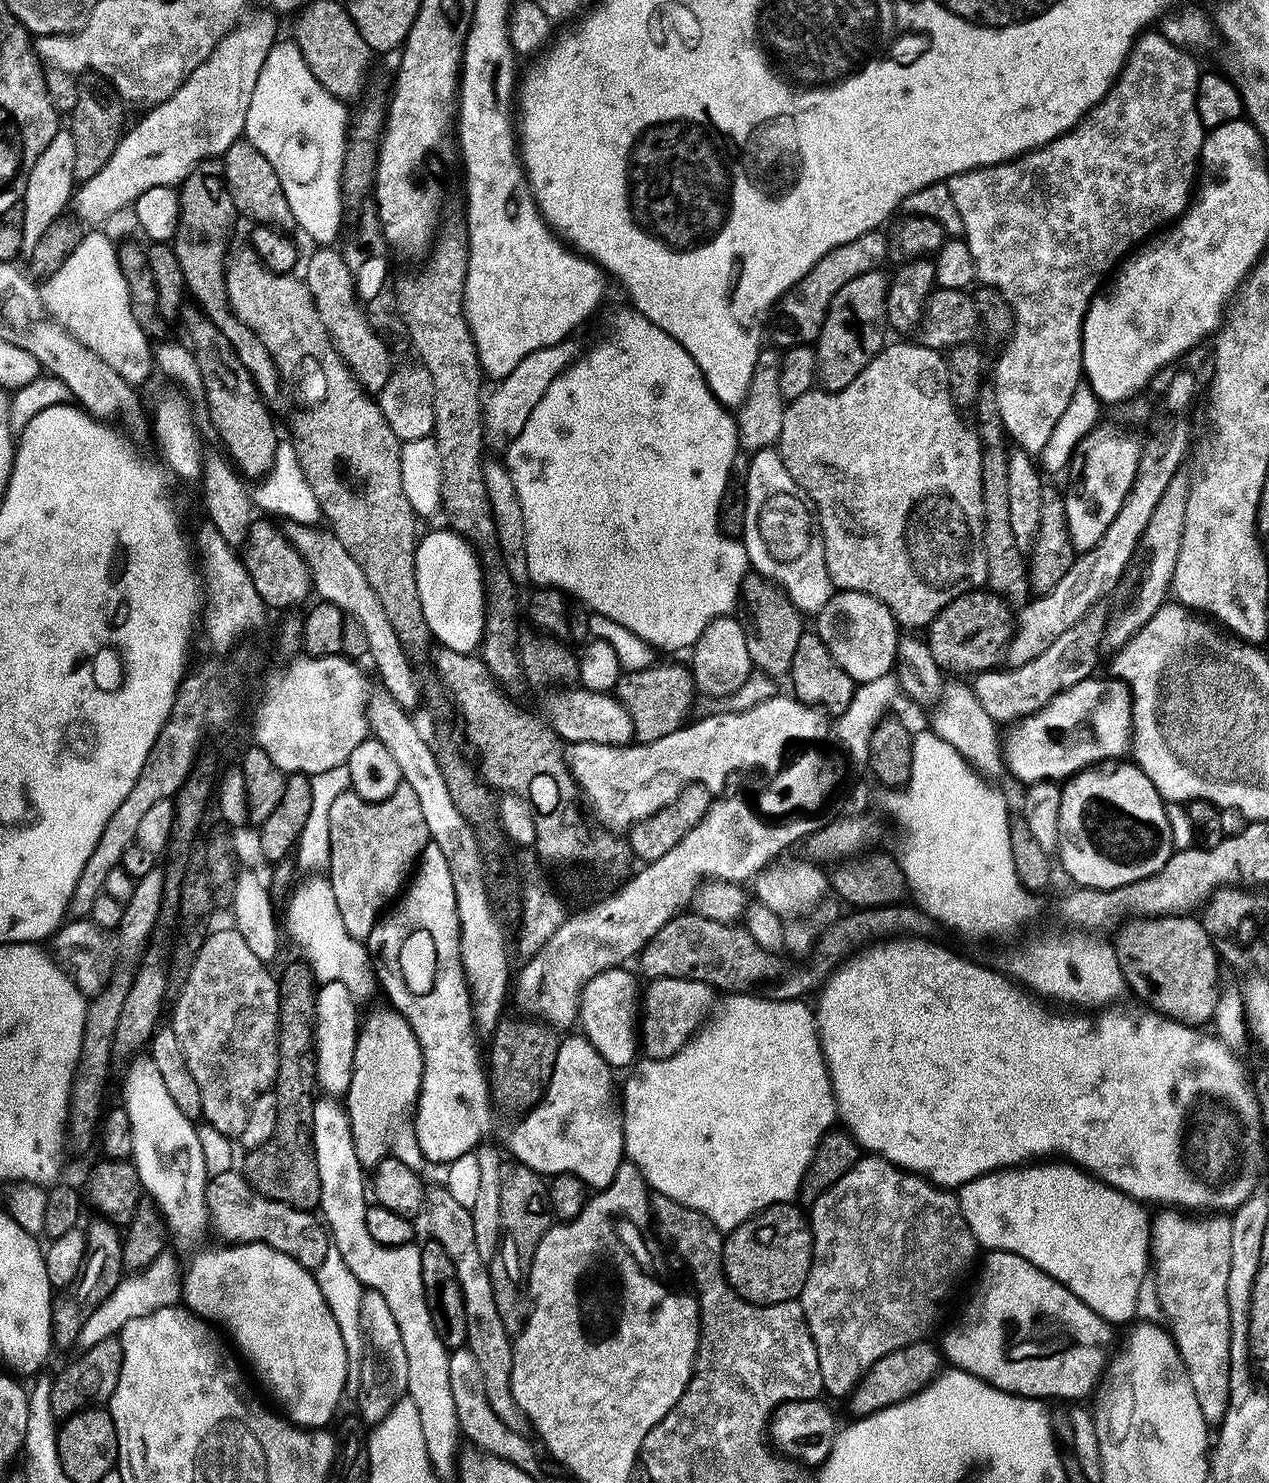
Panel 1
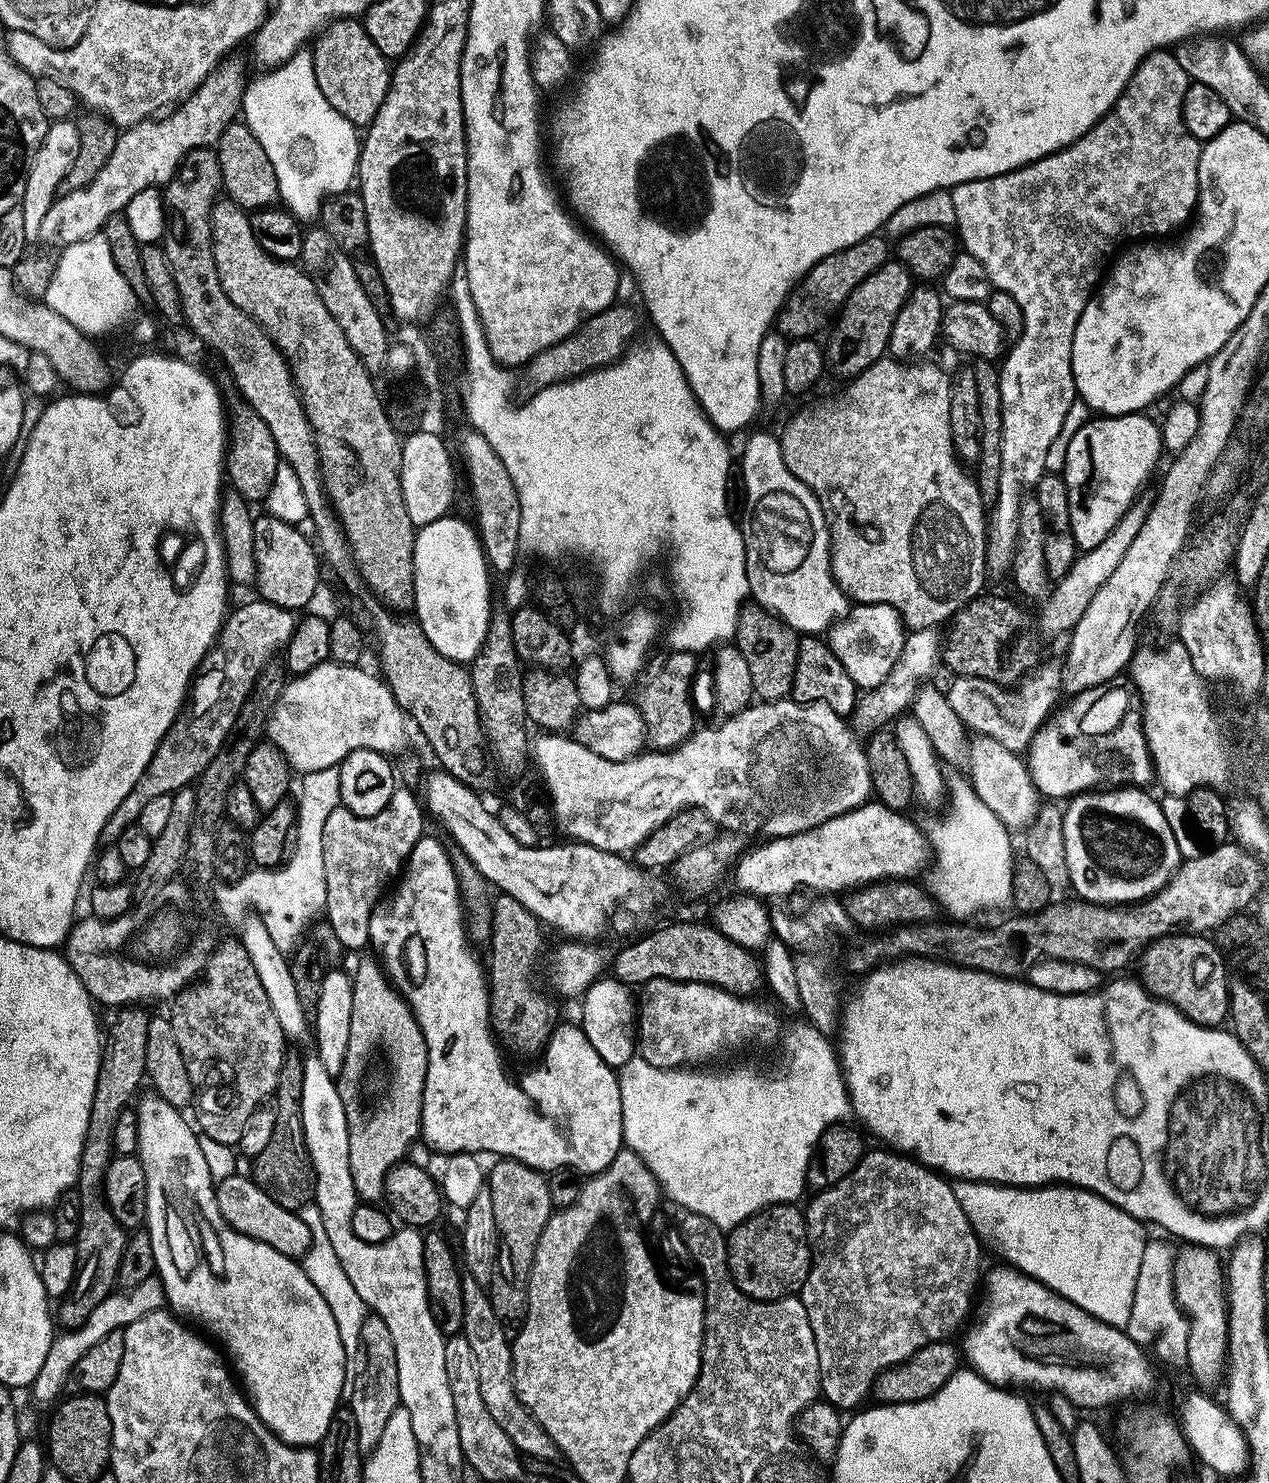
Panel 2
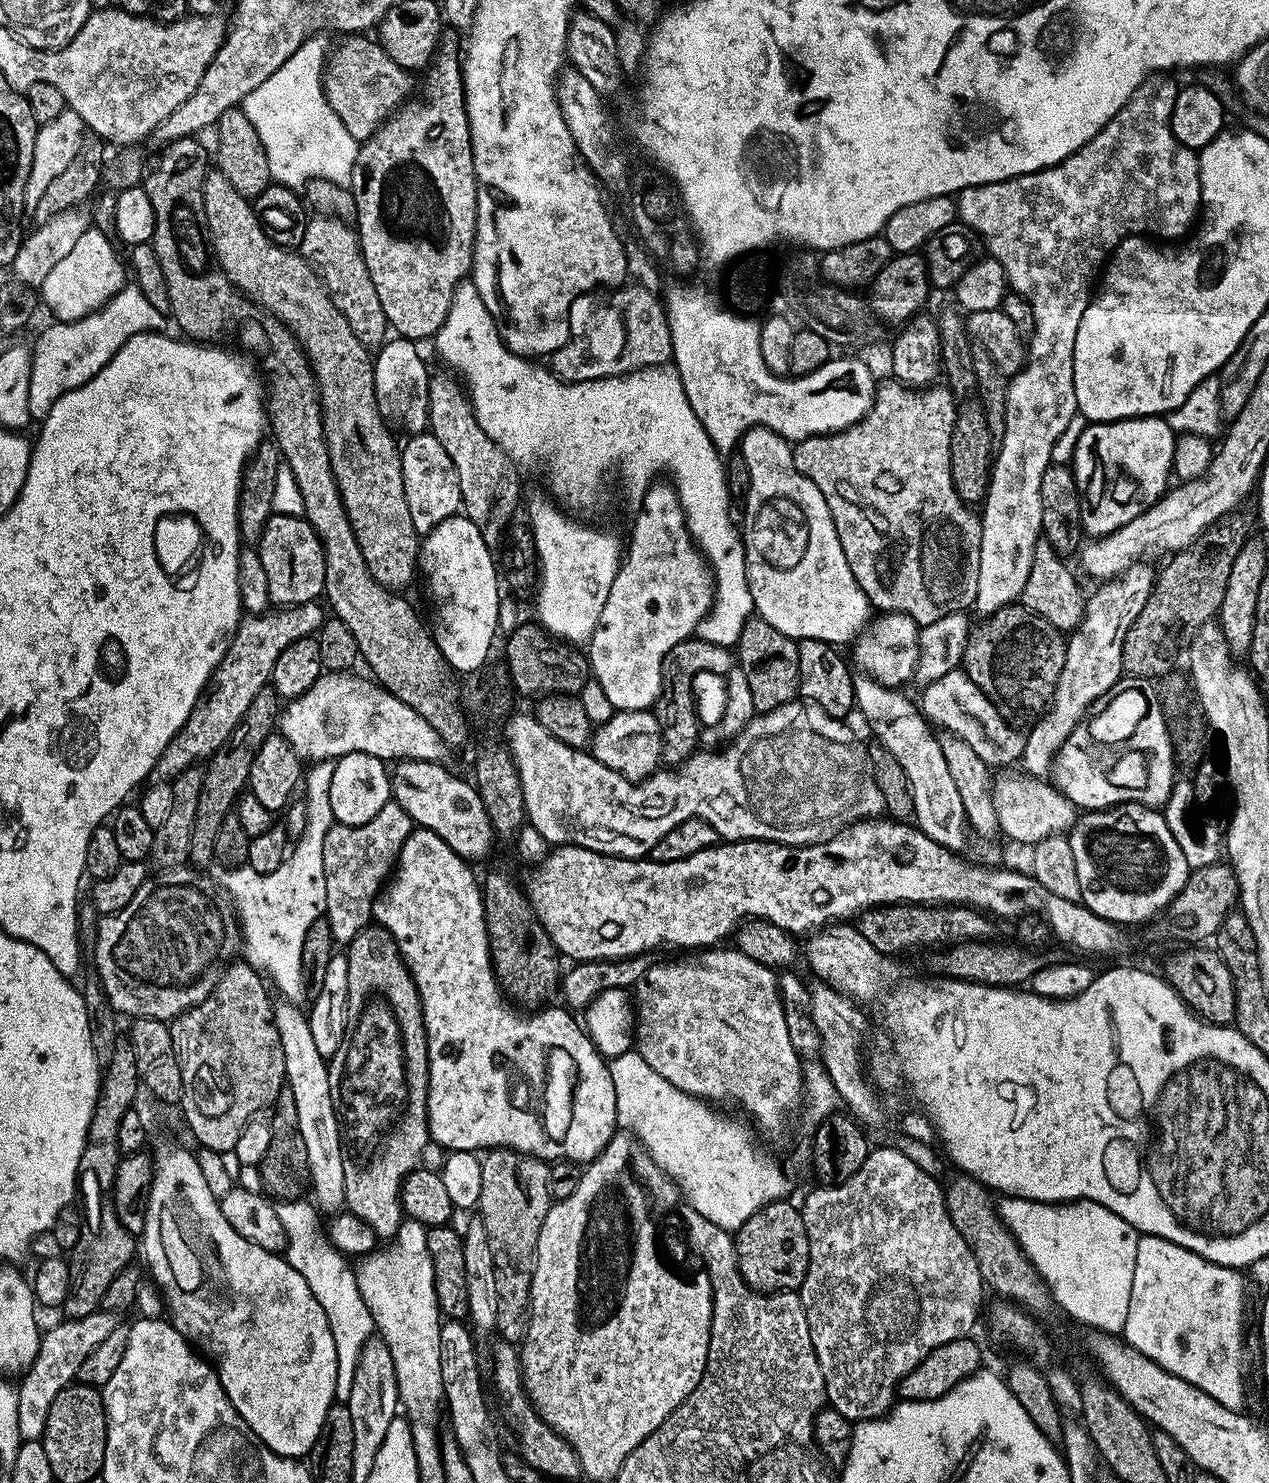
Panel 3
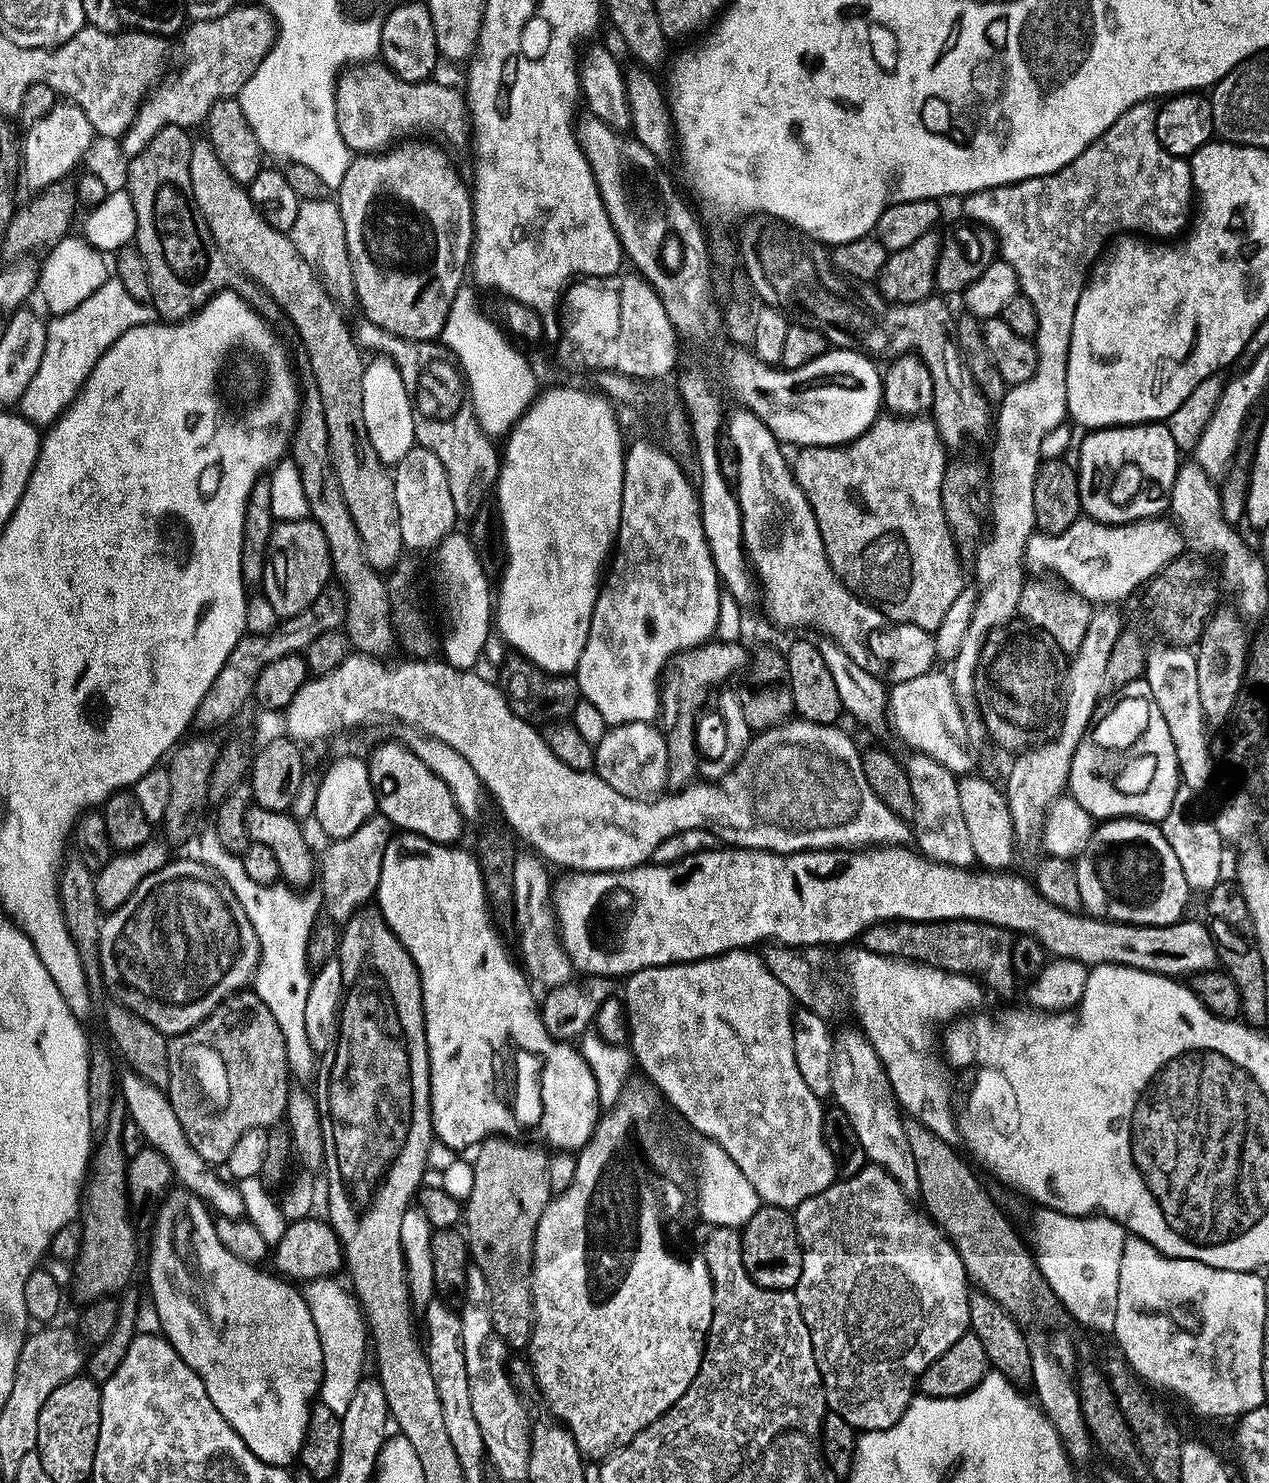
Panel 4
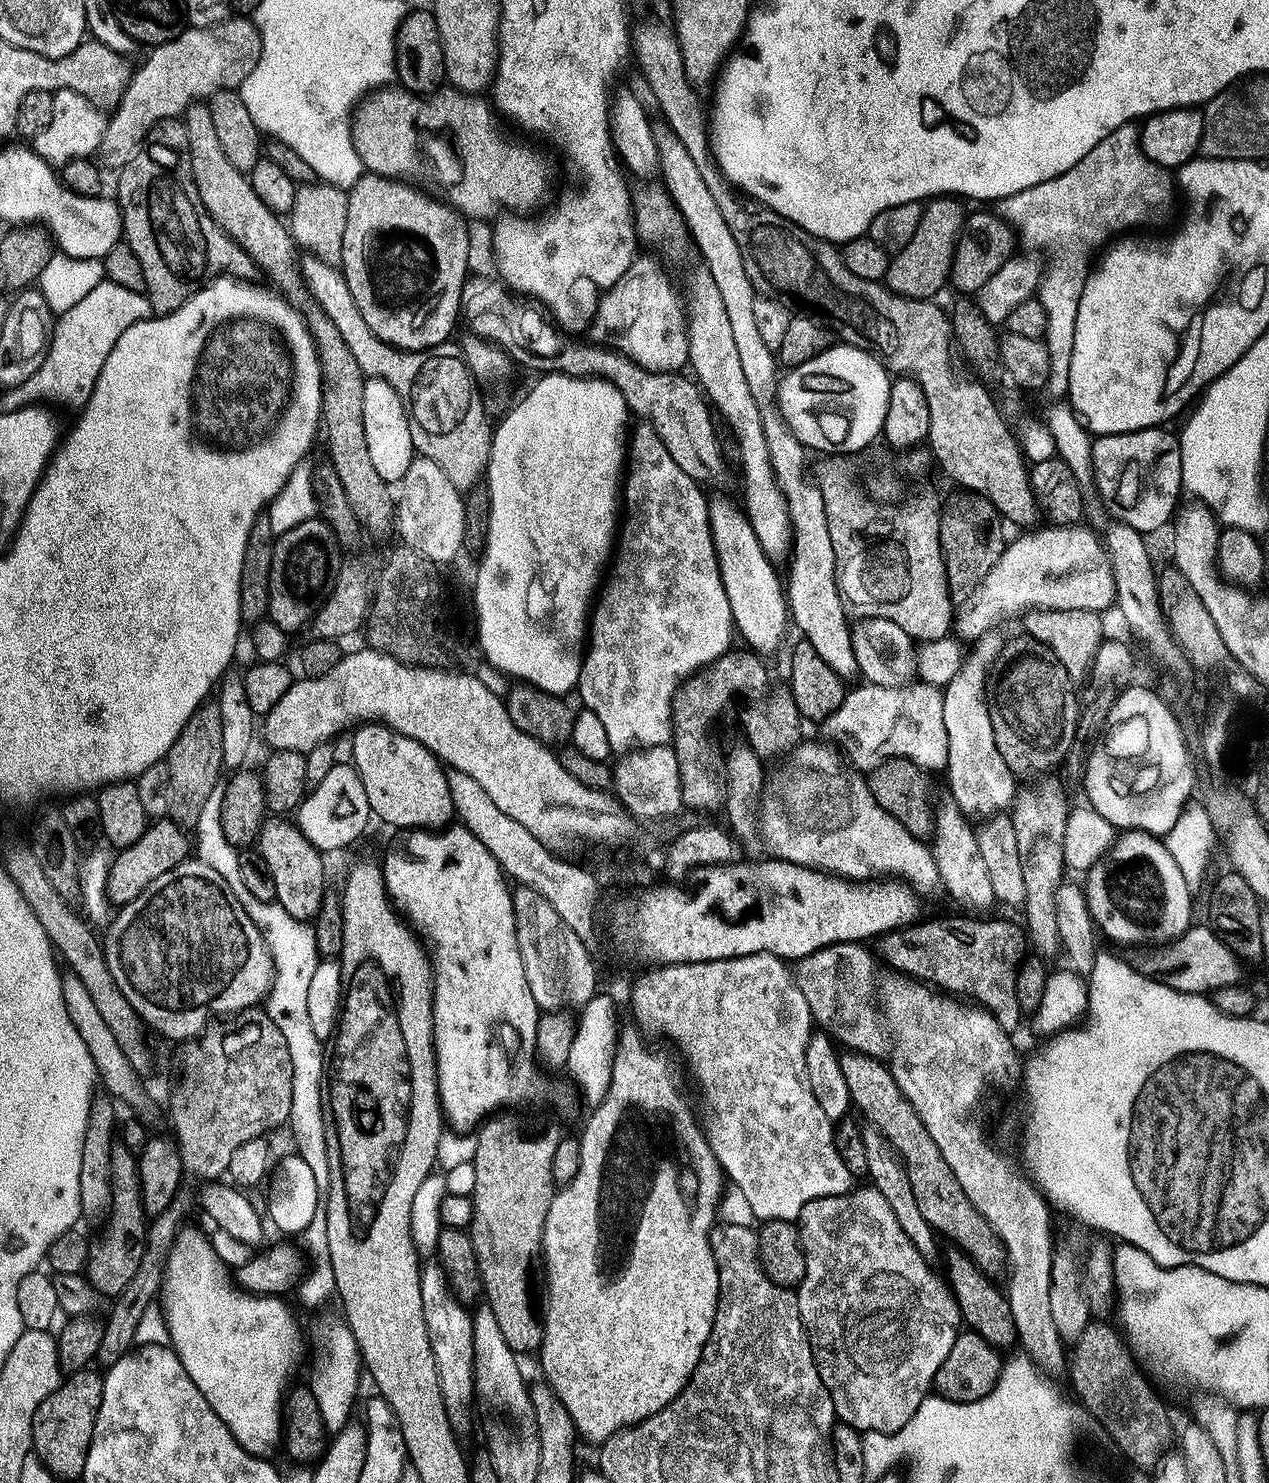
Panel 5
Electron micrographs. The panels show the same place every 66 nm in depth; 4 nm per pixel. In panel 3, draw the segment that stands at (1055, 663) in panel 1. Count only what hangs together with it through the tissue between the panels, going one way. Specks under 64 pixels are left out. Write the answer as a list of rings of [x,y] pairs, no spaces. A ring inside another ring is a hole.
[[[954,669],[948,674],[938,678],[921,689],[922,702],[920,701],[921,711],[925,716],[931,718],[936,725],[944,727],[947,731],[957,733],[960,739],[972,746],[978,758],[989,768],[995,766],[1008,766],[1019,763],[1022,759],[1025,739],[1016,738],[1012,732],[1000,732],[1000,722],[992,718],[990,712],[994,708],[980,688],[974,686],[968,675],[963,669]],[[948,692],[956,692],[956,696],[948,696]]]

